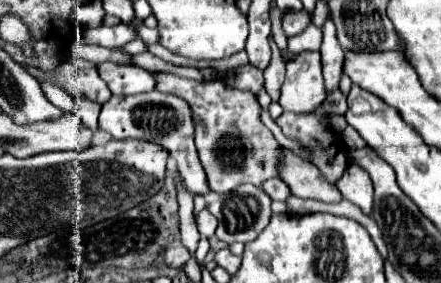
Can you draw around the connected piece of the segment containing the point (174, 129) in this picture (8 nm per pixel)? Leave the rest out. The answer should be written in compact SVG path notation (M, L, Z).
M151 91L143 95L129 95L129 97L113 95L101 107L99 127L111 133L115 139L145 139L145 141L159 143L175 157L183 183L193 195L207 195L211 191L207 187L207 177L199 163L197 149L193 143L195 129L191 121L191 109L187 107L187 103L183 103L183 99L175 95L163 95L159 91Z

